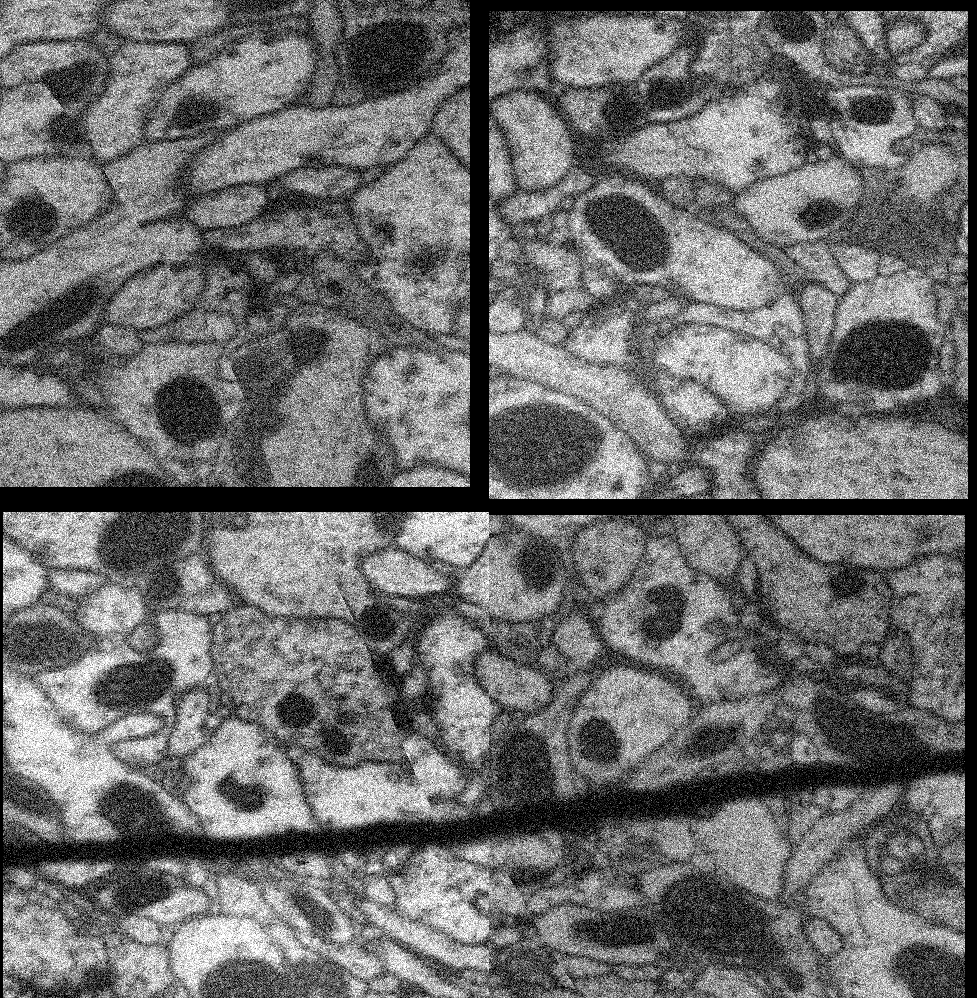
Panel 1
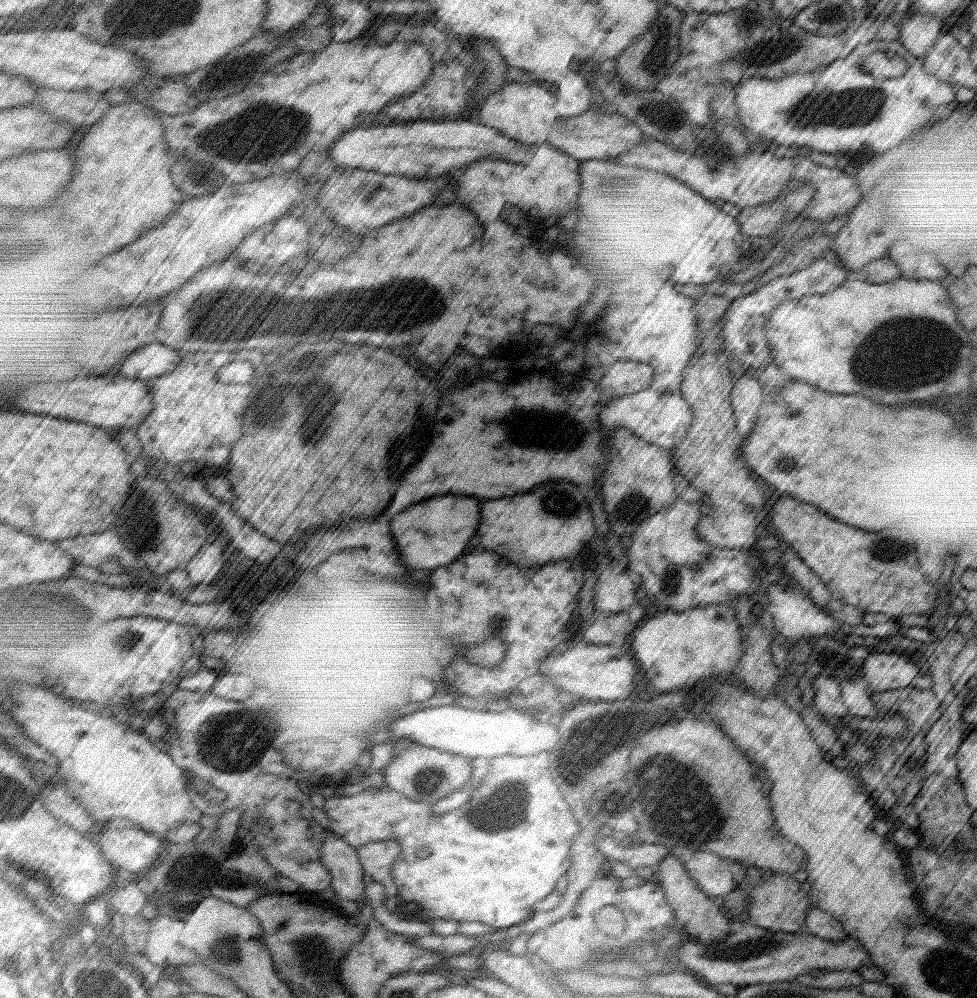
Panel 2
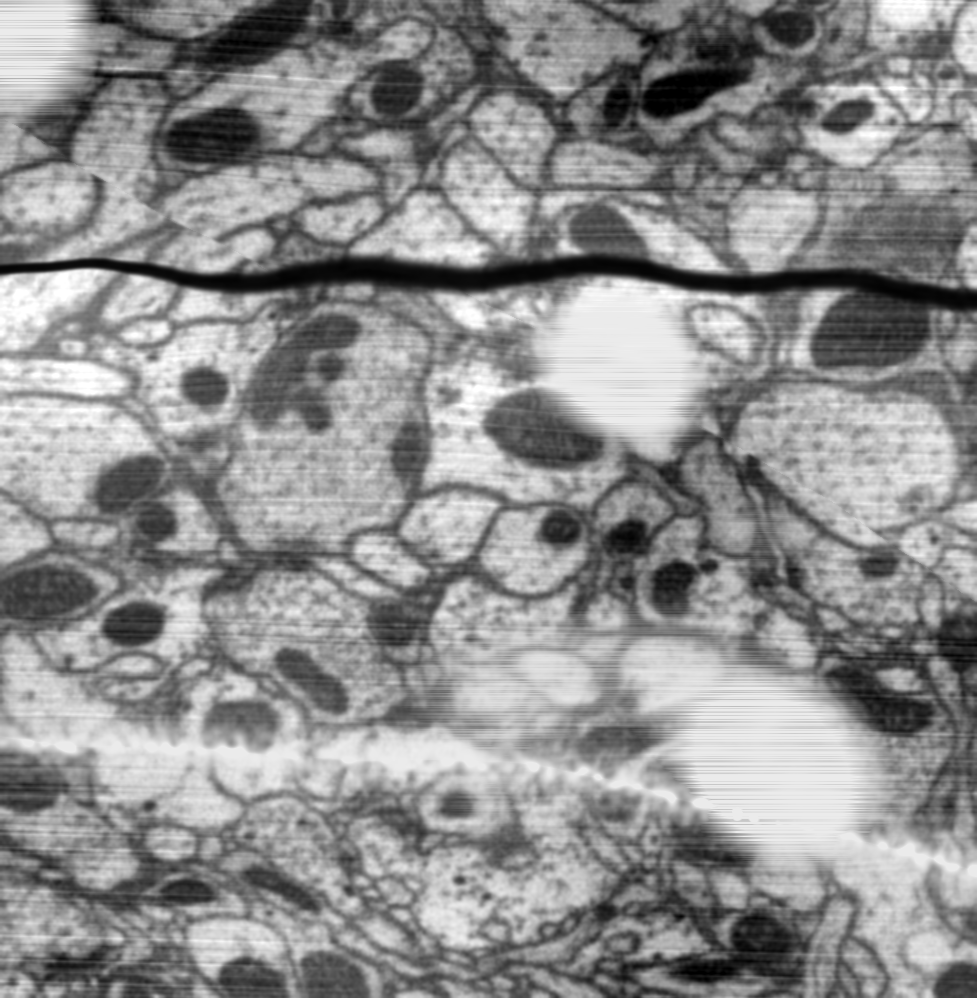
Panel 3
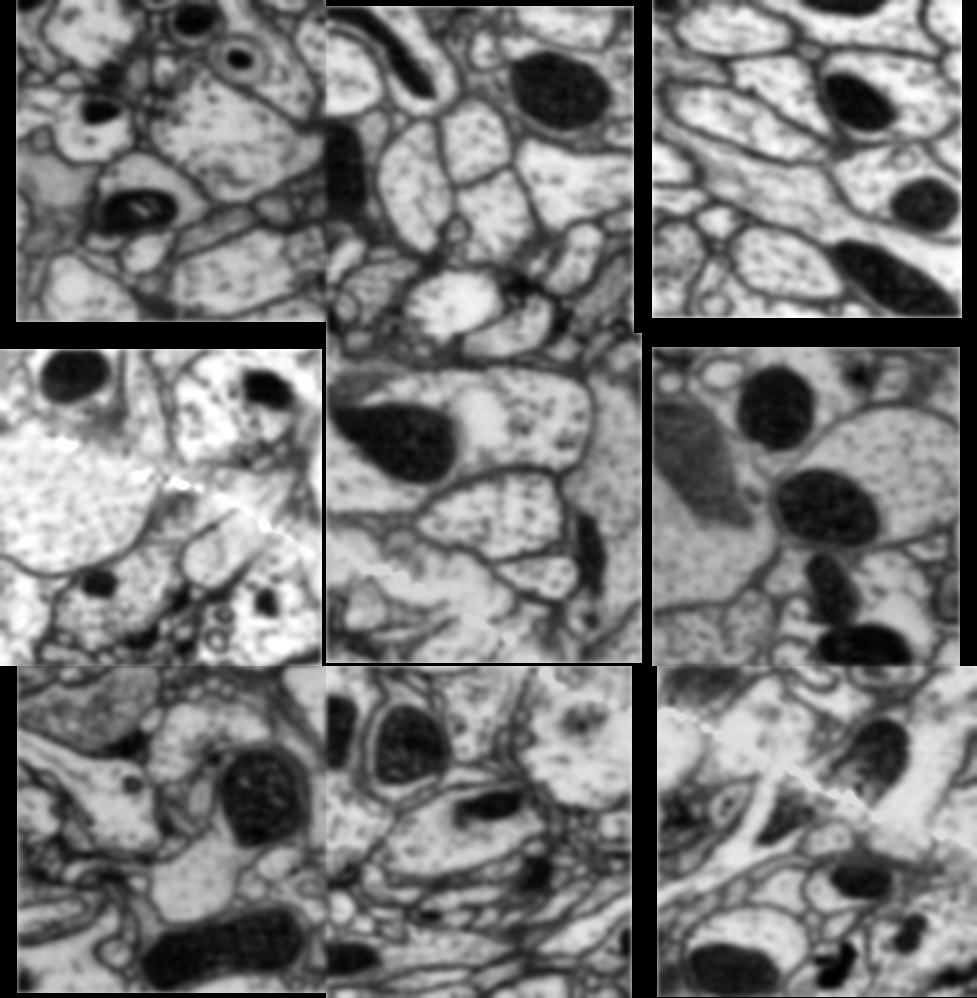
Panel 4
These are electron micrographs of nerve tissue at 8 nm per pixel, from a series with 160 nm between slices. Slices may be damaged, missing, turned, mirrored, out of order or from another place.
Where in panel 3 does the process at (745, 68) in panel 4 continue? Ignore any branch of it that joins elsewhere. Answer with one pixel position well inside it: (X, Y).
(111, 157)

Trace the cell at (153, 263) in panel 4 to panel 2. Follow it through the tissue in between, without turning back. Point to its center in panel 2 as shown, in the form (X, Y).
(914, 263)

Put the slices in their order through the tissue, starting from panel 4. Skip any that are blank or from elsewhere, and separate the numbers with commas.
4, 1, 3, 2

